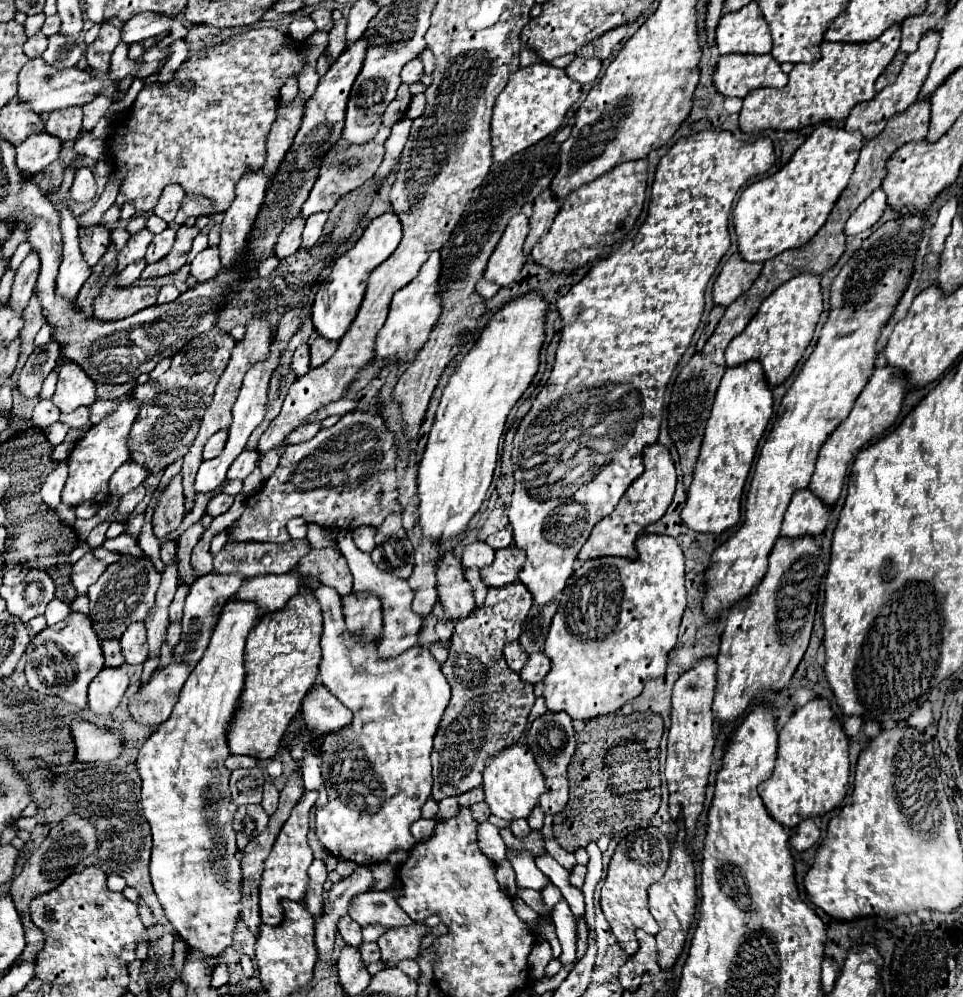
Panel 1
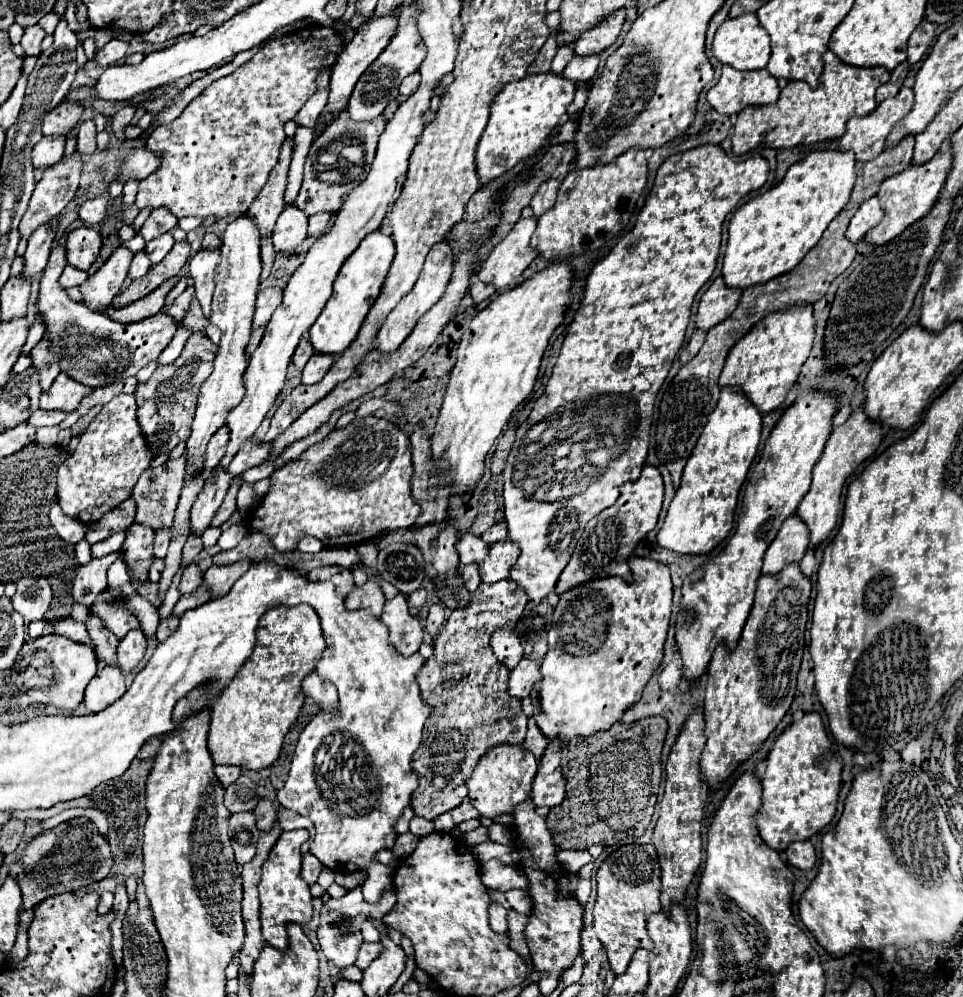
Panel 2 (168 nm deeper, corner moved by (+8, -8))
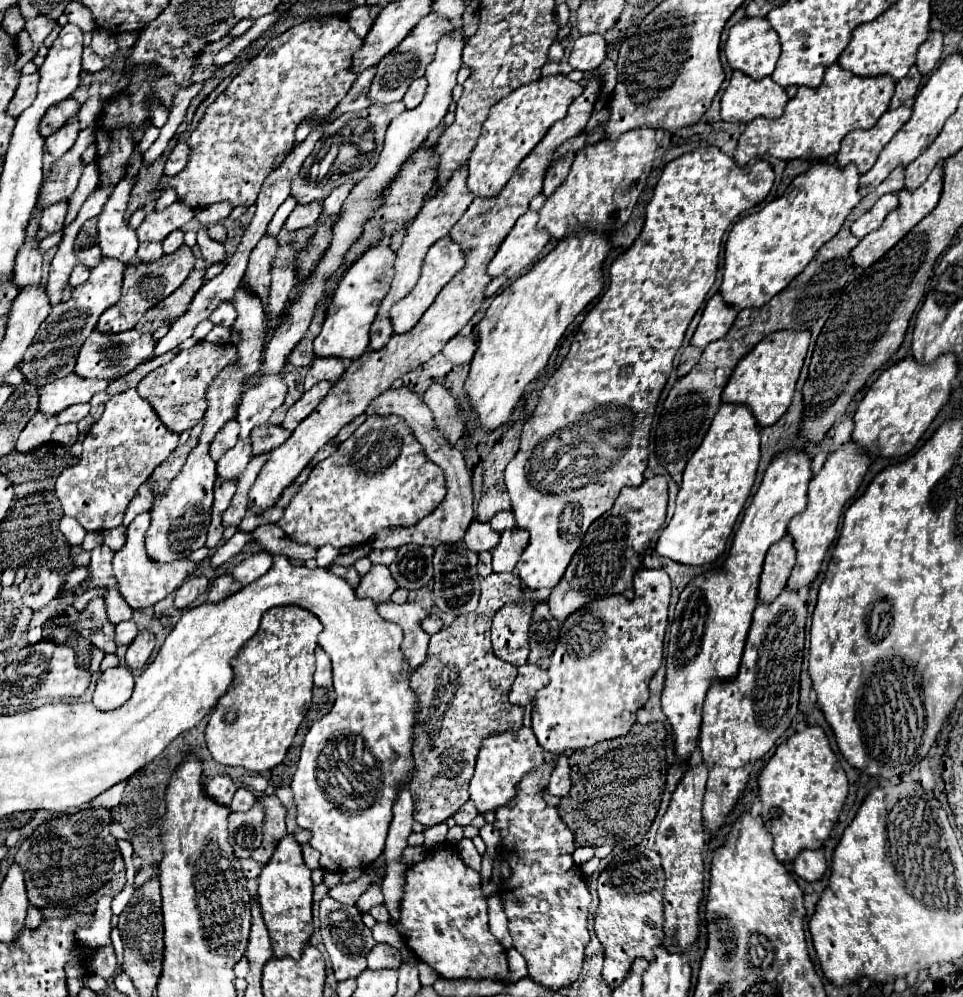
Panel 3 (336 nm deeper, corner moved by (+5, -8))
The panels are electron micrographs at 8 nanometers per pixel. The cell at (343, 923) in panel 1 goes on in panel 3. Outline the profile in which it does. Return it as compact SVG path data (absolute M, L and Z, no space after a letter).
M378 884L368 886L362 892L362 896L358 898L358 902L352 906L344 906L344 904L332 900L330 896L324 896L320 900L320 932L324 938L324 946L330 954L330 962L332 962L336 980L346 980L350 976L358 976L366 968L366 954L372 950L376 940L372 938L372 932L364 926L362 914L368 912L376 904L382 904L382 890Z

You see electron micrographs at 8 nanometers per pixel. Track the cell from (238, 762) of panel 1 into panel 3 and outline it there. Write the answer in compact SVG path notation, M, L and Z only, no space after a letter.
M218 774L216 778L210 778L206 780L206 794L216 798L216 802L220 804L230 804L234 792L236 792L236 786L234 786L234 780L228 776L228 774Z

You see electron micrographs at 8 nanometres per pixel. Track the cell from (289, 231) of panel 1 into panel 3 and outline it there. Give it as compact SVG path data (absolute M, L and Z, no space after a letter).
M318 202L314 204L308 204L308 206L296 206L292 210L292 214L288 216L288 220L284 222L284 228L288 232L294 232L294 230L300 230L300 228L308 228L308 226L314 226L318 222L318 216L320 216L320 210L322 206Z

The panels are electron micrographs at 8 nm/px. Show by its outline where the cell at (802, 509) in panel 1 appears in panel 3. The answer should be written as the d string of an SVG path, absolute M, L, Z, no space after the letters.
M786 534L780 542L768 548L764 570L760 576L760 588L758 588L758 598L762 602L772 602L780 594L780 590L788 582L794 562L796 562L796 548L792 538Z

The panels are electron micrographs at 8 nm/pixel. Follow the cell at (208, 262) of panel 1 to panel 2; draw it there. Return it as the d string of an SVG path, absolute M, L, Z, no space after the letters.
M203 248L199 250L191 262L191 276L195 278L195 290L197 290L197 300L203 308L205 318L211 316L211 298L213 298L213 288L215 288L215 272L217 272L217 264L219 264L219 248L209 250Z

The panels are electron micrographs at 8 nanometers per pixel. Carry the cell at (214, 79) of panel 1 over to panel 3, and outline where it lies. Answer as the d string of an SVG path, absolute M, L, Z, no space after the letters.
M324 16L322 20L308 20L308 22L302 22L302 24L292 26L292 28L286 30L284 34L272 38L272 40L262 48L262 52L260 52L258 56L254 56L252 60L248 60L248 66L246 66L240 74L236 74L236 76L232 78L232 82L228 84L228 88L206 108L206 112L204 112L202 120L198 122L196 130L192 130L192 134L190 134L188 140L186 140L186 144L188 144L188 148L190 148L188 164L186 164L184 170L178 172L176 176L166 176L166 174L164 174L164 176L160 178L160 188L158 188L156 192L162 194L164 190L172 188L172 190L176 192L178 200L184 202L184 204L186 204L188 208L192 208L192 210L200 210L200 208L206 208L206 206L216 204L216 202L230 202L234 208L236 208L236 206L248 206L248 208L250 208L250 206L256 202L256 196L258 196L258 192L260 192L260 186L262 186L264 178L274 170L274 160L276 160L280 154L288 154L288 152L292 150L292 146L294 146L294 130L296 130L296 126L300 124L300 120L306 118L306 116L310 116L310 114L318 116L318 120L324 120L324 118L330 114L330 110L332 110L332 108L344 98L344 94L350 90L350 86L352 86L354 80L356 80L356 76L350 72L350 64L352 64L350 60L352 60L352 56L360 50L360 46L362 46L362 40L360 40L360 38L356 40L356 34L350 30L348 22L346 22L344 18L340 18L340 16Z

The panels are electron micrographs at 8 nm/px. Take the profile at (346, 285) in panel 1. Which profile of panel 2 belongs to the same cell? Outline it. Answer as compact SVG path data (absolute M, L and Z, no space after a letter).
M375 230L369 234L361 246L351 254L351 258L345 262L345 266L339 270L339 276L333 284L333 294L329 302L325 304L323 312L315 320L315 324L309 330L309 340L319 354L341 354L349 348L349 344L357 338L357 332L369 314L371 306L375 304L377 296L381 294L381 286L385 282L385 276L391 268L395 256L395 242L391 236L383 234L381 230Z

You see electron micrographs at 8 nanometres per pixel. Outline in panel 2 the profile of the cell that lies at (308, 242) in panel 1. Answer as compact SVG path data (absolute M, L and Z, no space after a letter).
M317 212L317 214L309 216L309 236L323 234L329 220L331 220L331 212Z

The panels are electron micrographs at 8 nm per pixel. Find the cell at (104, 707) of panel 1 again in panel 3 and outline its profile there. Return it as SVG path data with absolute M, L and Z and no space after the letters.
M126 666L108 668L100 674L94 690L94 704L98 710L114 710L122 706L130 696L134 688L134 676Z

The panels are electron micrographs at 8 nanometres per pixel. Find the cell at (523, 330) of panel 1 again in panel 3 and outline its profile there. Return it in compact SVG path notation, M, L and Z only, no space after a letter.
M576 230L544 256L530 272L516 278L508 288L492 298L478 324L476 352L464 384L464 394L476 412L478 426L494 432L506 424L524 396L526 386L548 364L558 340L568 324L600 294L602 262L610 250L608 236Z

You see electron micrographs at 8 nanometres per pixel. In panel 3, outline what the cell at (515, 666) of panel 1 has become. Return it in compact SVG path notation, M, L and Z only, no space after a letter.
M524 590L524 598L518 602L508 602L502 606L502 610L496 612L496 620L492 622L492 648L494 654L500 660L506 660L514 666L522 666L528 660L528 626L530 626L530 616L532 616L532 608L534 608L534 600L530 596L530 590Z

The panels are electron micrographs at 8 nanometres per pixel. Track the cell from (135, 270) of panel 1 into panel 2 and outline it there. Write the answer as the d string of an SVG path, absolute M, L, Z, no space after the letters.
M139 250L135 256L133 256L133 262L131 262L131 270L129 270L129 278L135 280L135 278L141 278L147 274L147 270L151 268L151 260L147 256L145 250Z

